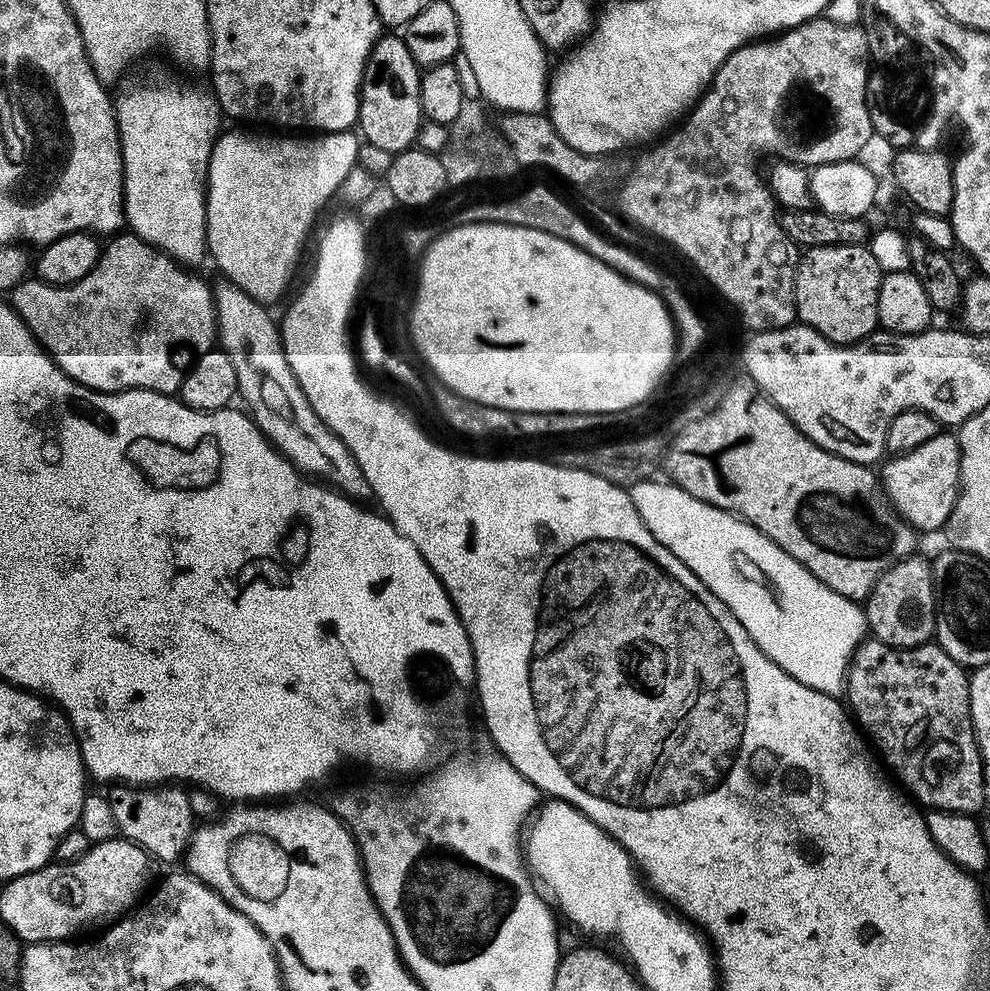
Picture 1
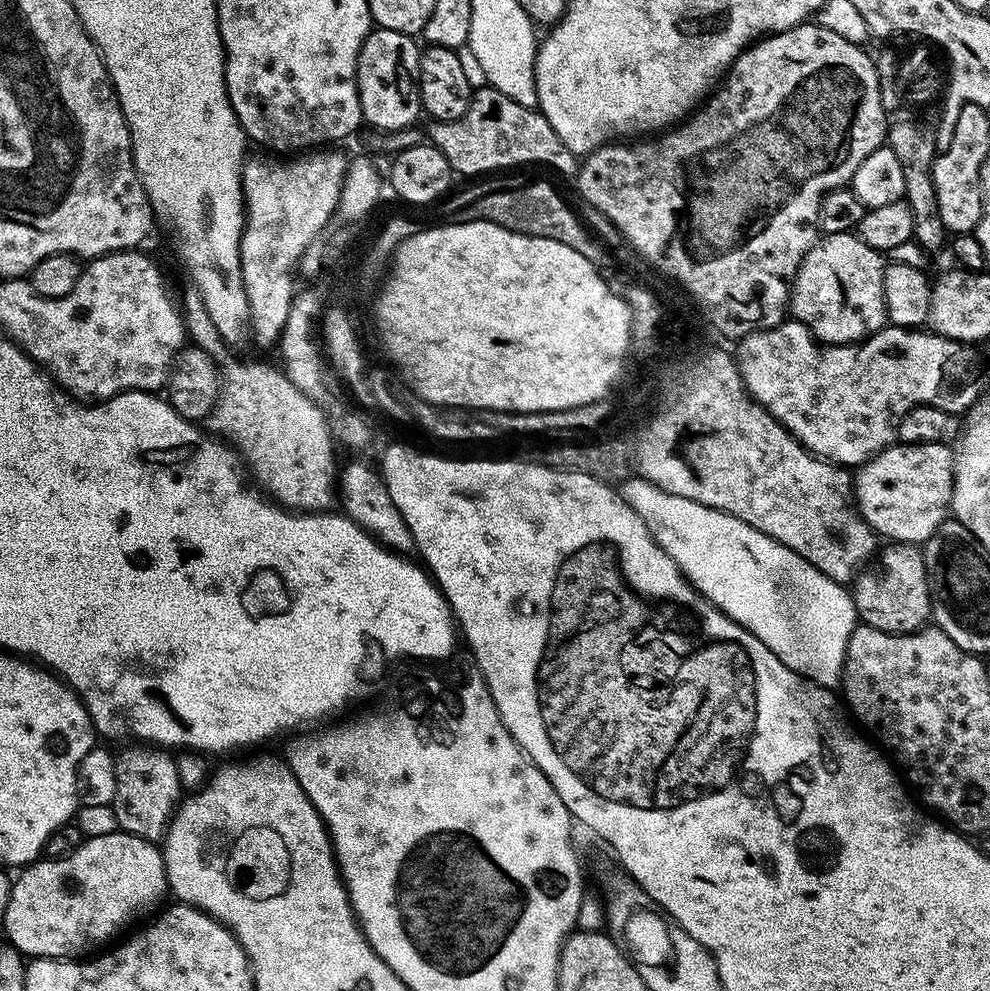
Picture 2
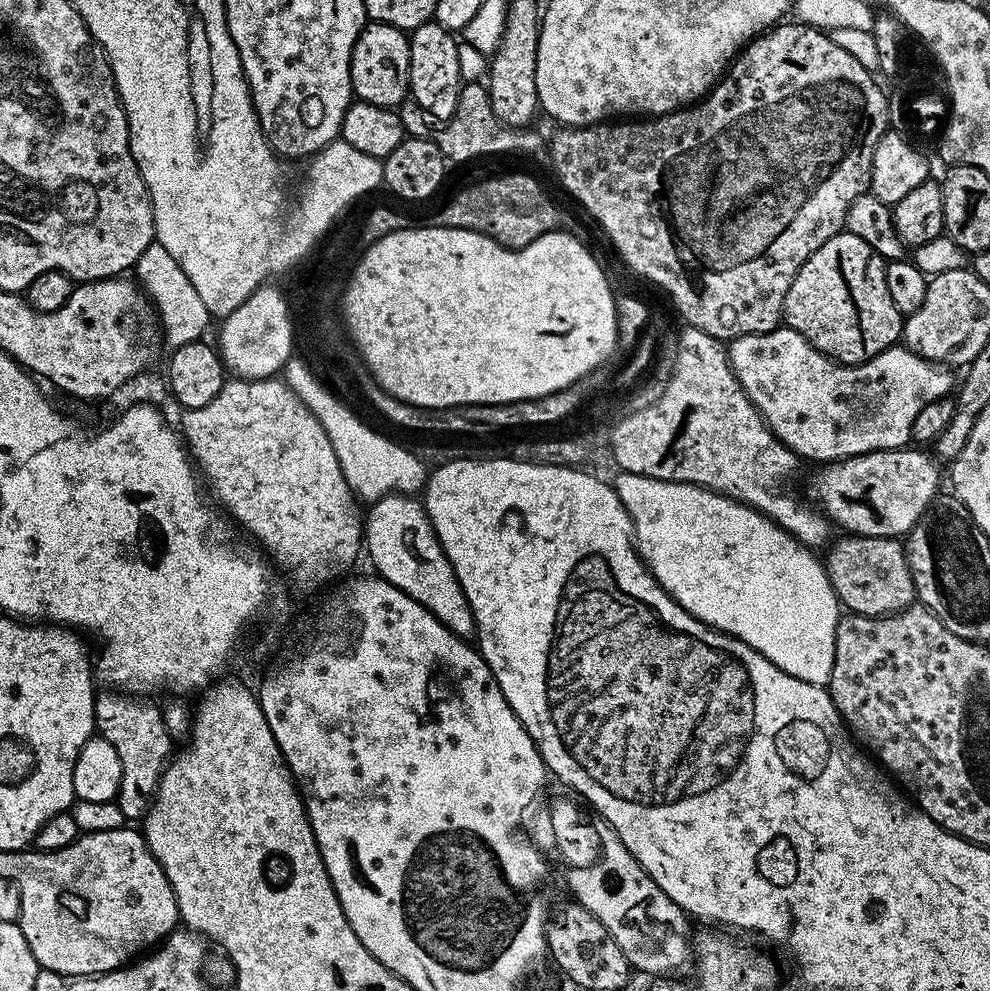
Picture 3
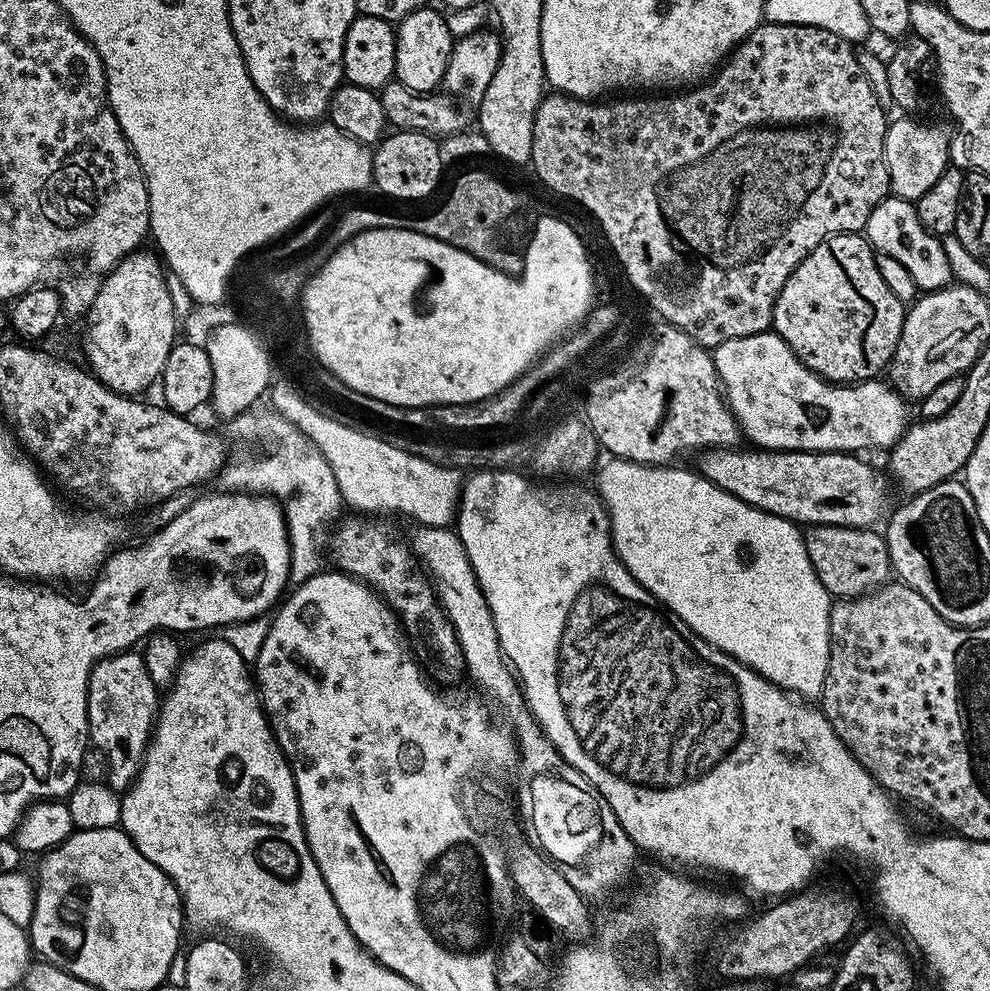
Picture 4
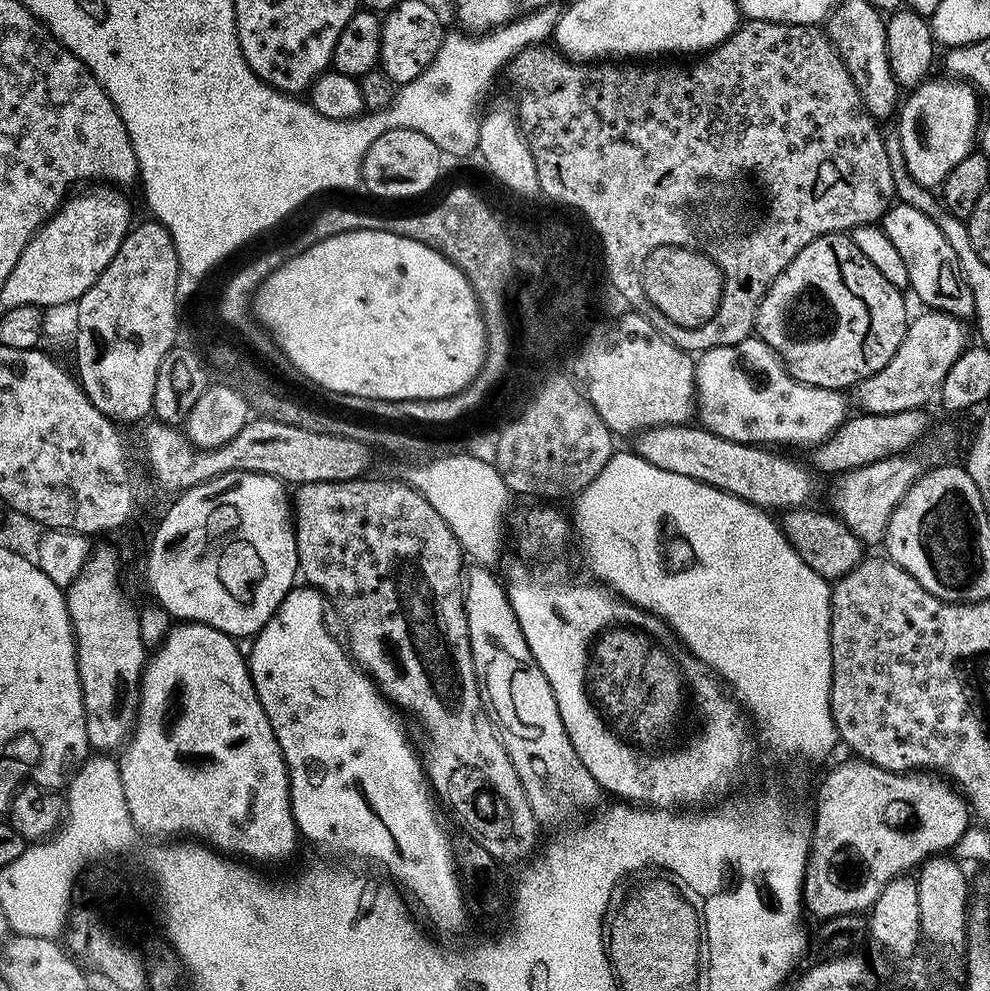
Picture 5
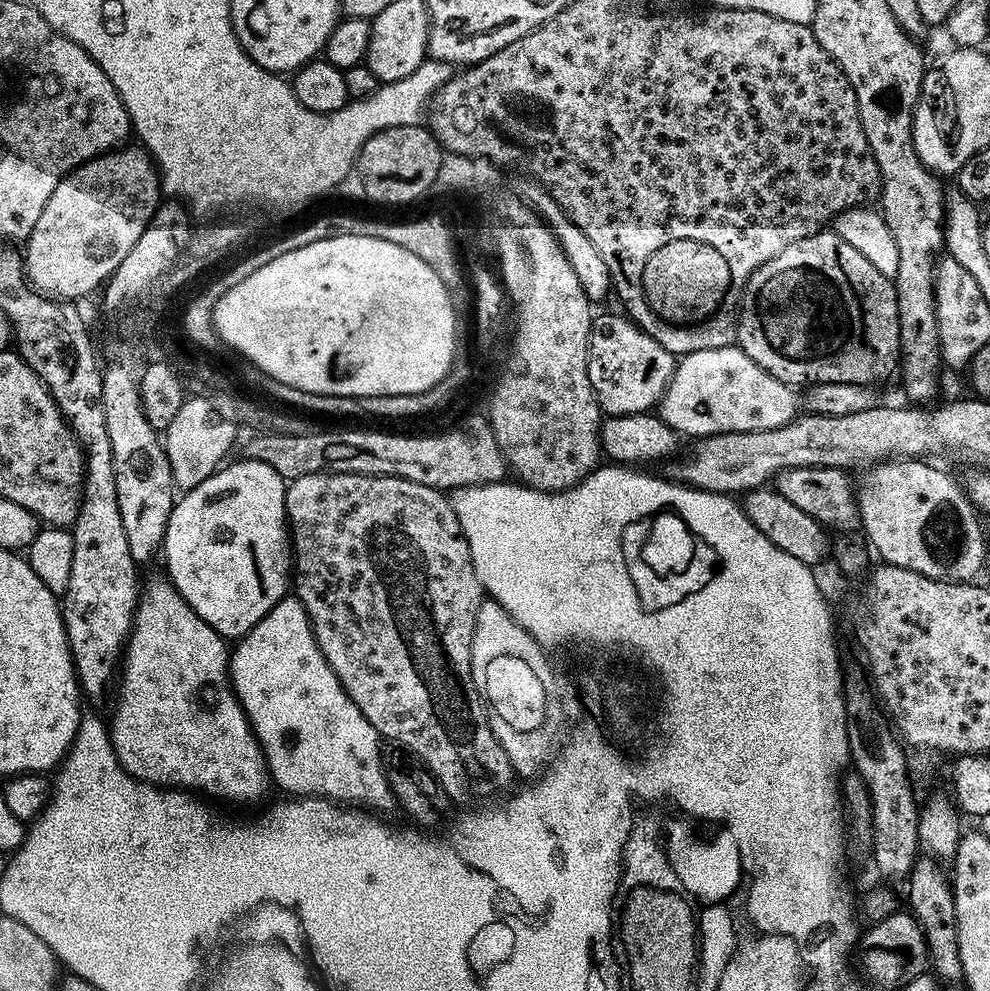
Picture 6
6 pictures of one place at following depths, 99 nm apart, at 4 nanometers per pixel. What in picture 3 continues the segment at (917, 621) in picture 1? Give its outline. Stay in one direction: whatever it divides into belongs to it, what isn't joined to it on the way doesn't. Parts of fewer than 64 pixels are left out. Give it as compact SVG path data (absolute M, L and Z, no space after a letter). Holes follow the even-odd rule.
M844 534L841 537L841 540L836 538L831 541L827 549L828 557L823 557L822 563L836 599L849 613L858 616L891 616L892 613L900 612L903 608L913 607L917 599L916 587L908 565L905 545L899 539L890 536L854 536L851 534Z

